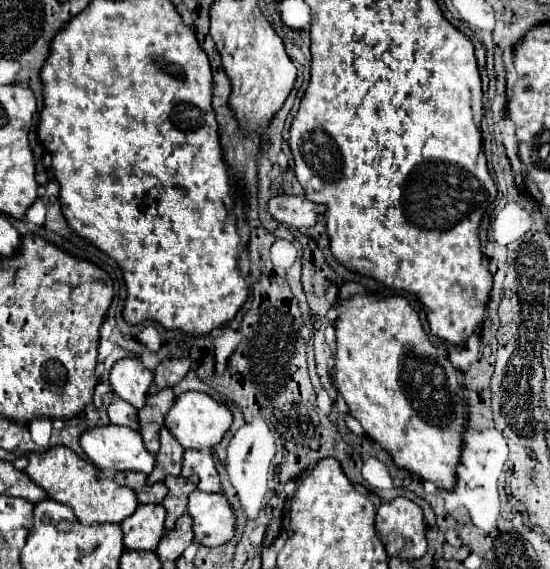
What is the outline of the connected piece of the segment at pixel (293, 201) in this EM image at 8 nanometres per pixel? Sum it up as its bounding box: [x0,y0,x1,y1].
[269,195,325,229]

